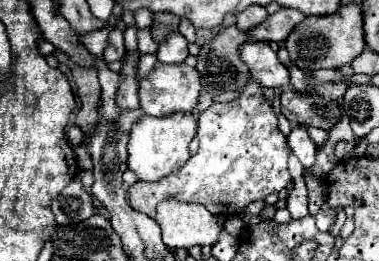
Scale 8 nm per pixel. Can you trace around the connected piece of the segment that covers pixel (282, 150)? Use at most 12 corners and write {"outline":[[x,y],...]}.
{"outline":[[258,81],[242,103],[198,117],[198,153],[130,187],[154,217],[164,199],[238,215],[292,179]]}

